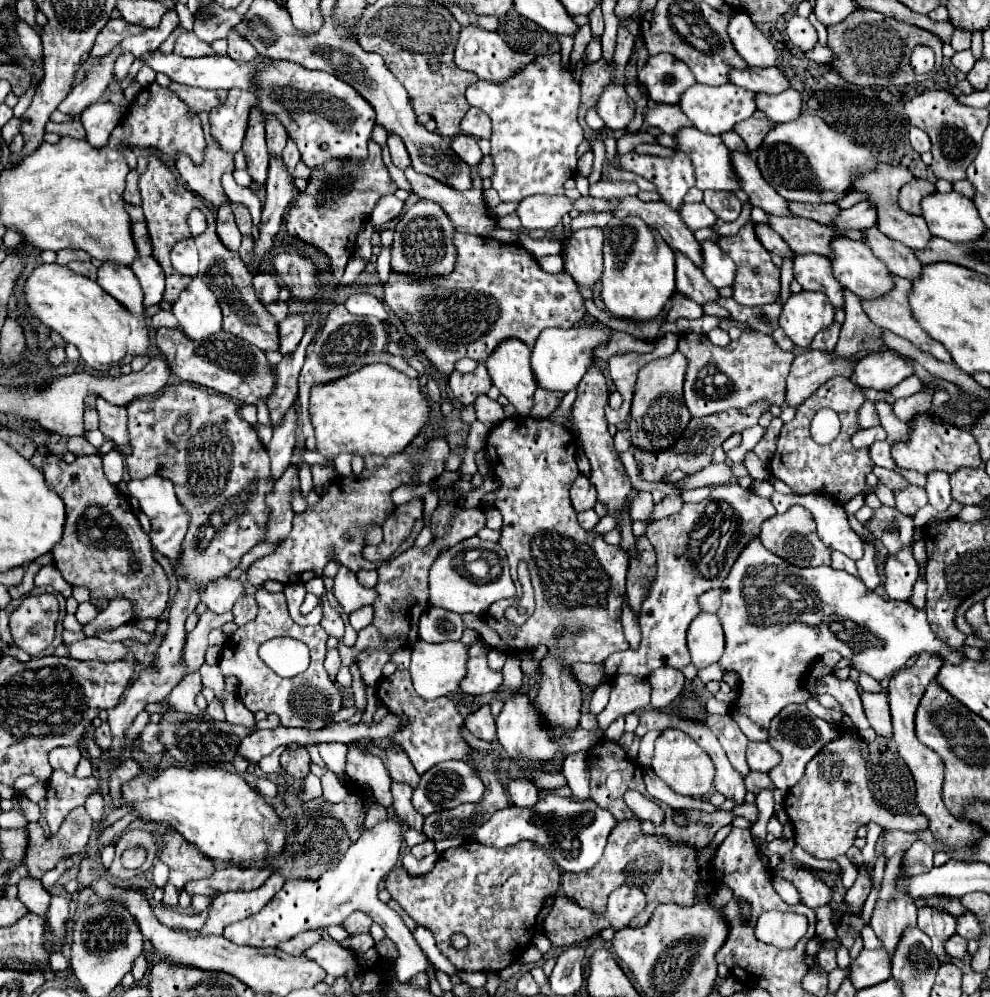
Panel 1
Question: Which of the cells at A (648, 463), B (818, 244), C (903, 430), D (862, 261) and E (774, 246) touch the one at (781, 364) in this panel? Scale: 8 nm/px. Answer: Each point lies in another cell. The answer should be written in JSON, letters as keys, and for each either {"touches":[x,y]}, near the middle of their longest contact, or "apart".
{"A":{"touches":[733,408]},"B":"apart","C":"apart","D":"apart","E":"apart"}

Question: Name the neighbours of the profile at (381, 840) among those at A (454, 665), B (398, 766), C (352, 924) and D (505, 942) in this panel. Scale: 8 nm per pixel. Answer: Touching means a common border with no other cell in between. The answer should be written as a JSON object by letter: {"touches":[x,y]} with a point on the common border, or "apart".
{"A":"apart","B":"apart","C":{"touches":[362,911]},"D":{"touches":[389,871]}}

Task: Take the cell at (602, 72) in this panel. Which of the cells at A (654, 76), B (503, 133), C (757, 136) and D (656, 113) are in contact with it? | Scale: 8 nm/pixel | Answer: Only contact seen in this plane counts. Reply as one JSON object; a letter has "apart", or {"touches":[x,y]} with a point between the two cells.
{"A":"apart","B":{"touches":[579,105]},"C":"apart","D":"apart"}

